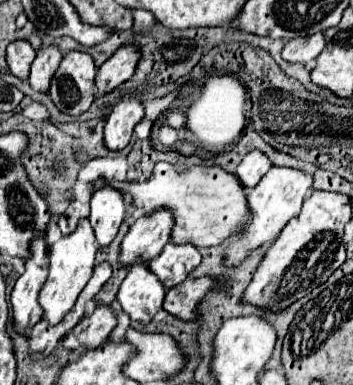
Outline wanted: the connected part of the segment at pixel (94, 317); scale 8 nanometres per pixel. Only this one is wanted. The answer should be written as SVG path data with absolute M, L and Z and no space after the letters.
M97 304L91 316L85 316L65 338L63 346L69 350L75 350L77 346L85 344L89 348L101 346L109 332L117 326L117 316L115 310L109 304Z

